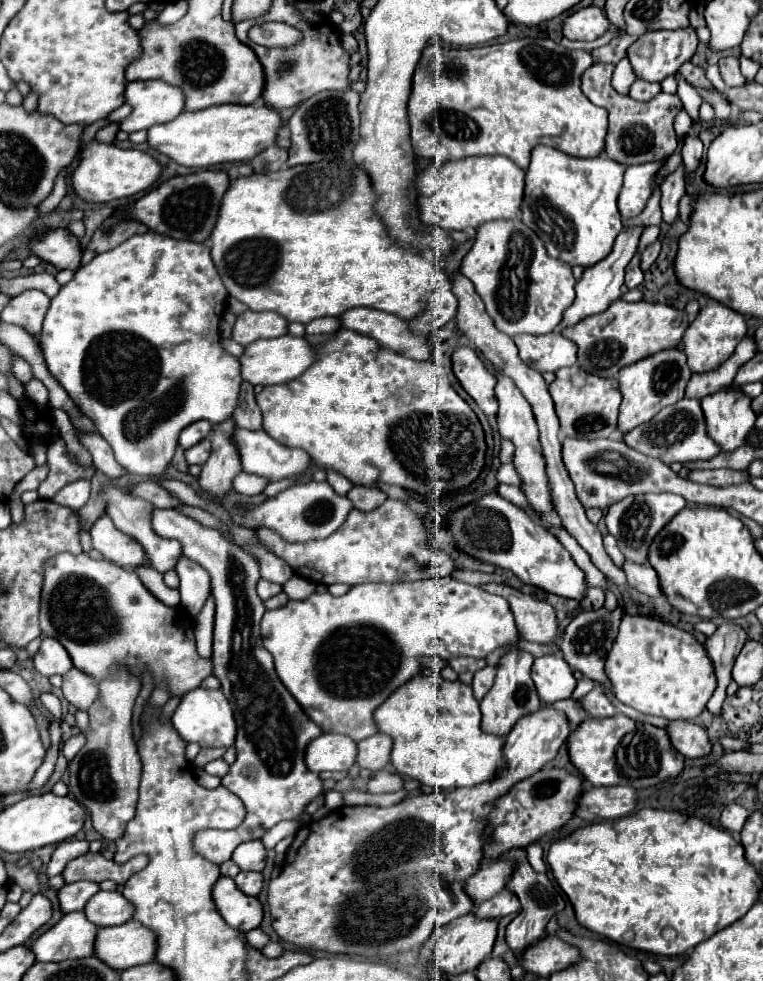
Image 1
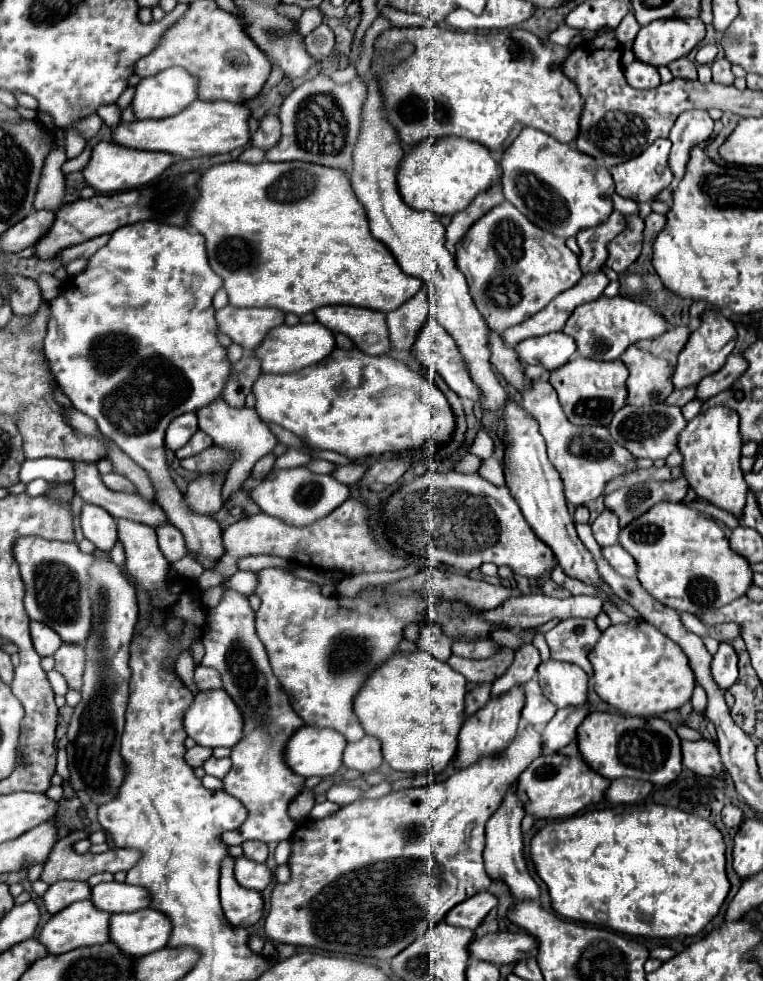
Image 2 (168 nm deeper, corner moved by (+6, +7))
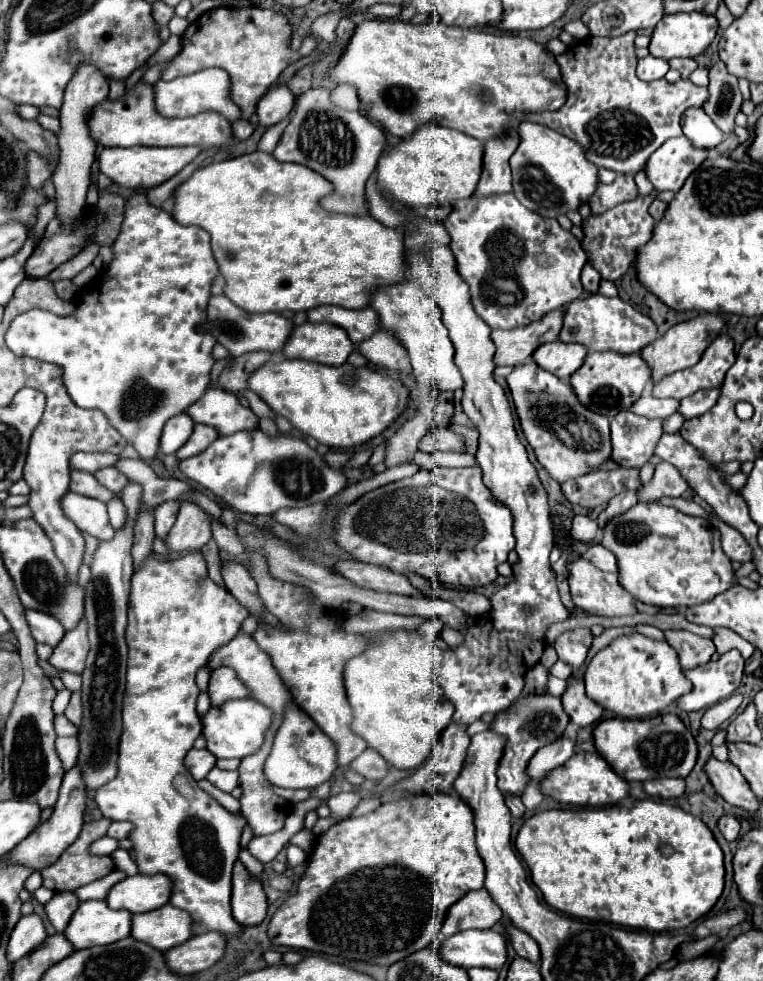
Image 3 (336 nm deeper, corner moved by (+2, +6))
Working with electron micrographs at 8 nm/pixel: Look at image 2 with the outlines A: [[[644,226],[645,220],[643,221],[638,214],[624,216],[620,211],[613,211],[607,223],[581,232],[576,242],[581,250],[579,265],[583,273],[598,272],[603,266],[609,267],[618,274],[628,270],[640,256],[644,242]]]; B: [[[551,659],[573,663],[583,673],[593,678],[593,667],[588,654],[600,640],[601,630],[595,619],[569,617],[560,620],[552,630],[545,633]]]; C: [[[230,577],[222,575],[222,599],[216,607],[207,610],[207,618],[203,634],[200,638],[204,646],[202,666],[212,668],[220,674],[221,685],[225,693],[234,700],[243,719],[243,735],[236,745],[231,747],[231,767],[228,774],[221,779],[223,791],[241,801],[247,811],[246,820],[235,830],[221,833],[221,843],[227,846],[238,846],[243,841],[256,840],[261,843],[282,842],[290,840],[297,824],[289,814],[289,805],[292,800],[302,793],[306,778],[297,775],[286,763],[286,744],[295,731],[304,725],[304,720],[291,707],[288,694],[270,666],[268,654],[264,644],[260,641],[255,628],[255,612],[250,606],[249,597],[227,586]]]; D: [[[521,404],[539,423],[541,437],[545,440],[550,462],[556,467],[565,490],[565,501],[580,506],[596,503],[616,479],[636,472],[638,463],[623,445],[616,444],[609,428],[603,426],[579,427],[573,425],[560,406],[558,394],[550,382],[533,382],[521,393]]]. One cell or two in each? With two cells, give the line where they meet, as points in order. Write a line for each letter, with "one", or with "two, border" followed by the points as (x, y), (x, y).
A: two, border (626, 216), (627, 224), (607, 245), (608, 256), (605, 265)
B: one
C: one
D: one

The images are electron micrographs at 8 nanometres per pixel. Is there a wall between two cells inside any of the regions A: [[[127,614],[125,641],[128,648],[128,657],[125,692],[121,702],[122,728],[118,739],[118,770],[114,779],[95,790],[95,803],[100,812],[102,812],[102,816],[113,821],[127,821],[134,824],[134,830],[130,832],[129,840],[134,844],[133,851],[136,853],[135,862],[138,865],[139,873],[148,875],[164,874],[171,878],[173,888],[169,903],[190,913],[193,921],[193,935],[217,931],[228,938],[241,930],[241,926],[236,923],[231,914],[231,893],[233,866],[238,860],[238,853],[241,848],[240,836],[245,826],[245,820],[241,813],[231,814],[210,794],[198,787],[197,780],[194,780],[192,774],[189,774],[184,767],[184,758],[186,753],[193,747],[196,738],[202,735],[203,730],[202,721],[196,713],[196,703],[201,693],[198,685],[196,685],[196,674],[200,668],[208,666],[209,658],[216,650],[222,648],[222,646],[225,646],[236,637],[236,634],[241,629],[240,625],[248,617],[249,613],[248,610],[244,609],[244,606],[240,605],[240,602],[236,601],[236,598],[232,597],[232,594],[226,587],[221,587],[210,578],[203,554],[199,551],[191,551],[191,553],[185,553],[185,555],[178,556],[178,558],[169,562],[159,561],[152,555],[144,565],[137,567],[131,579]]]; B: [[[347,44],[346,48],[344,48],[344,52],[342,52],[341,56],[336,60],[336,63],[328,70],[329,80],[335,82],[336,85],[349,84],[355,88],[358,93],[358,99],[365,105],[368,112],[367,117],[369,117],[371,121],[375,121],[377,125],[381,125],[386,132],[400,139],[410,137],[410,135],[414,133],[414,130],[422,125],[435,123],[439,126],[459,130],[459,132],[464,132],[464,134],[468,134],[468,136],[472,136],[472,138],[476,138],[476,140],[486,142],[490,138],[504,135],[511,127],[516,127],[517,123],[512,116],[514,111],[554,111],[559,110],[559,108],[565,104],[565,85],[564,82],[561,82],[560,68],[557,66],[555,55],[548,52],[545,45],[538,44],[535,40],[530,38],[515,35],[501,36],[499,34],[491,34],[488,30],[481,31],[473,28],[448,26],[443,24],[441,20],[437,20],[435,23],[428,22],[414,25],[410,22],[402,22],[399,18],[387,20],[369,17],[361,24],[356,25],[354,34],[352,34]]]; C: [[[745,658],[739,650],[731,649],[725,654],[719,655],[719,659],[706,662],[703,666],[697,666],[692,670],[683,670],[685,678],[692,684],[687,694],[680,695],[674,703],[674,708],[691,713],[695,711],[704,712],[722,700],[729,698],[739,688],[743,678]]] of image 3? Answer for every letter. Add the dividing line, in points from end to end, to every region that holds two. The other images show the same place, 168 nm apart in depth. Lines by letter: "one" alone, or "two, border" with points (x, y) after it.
A: one
B: one
C: one

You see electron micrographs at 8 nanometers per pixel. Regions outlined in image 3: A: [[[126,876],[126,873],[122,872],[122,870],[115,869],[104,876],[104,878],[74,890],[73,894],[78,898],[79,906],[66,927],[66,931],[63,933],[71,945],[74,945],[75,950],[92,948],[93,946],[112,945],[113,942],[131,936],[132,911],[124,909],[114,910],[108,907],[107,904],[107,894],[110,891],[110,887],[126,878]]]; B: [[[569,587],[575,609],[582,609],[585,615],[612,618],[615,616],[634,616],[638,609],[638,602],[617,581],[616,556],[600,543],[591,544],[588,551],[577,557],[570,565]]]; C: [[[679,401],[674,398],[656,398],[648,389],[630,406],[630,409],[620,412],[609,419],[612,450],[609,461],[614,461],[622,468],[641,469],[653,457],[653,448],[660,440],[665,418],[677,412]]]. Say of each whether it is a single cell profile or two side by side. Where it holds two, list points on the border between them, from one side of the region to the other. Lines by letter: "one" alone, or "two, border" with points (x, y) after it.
A: two, border (106, 899), (87, 899), (79, 903)
B: two, border (582, 557), (604, 572), (616, 573)
C: two, border (628, 409), (643, 417), (659, 418), (662, 421)

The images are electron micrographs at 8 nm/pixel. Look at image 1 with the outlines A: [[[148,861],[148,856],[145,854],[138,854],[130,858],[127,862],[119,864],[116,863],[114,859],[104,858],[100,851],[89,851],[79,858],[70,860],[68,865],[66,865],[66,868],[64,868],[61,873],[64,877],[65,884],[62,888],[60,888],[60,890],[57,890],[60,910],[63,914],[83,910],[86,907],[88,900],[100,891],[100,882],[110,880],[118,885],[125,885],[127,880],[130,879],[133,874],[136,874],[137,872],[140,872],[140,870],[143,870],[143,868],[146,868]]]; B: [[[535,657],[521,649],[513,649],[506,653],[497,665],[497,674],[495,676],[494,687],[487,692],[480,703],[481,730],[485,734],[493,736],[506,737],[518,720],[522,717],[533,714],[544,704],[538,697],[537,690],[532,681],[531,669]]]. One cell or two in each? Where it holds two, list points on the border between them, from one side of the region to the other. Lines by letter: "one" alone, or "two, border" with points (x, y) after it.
A: two, border (65, 883), (79, 880), (91, 880), (98, 883)
B: one

